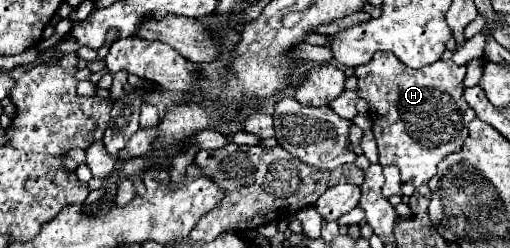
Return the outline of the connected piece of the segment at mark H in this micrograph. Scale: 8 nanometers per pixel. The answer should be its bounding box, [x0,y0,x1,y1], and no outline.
[355,52,475,186]

